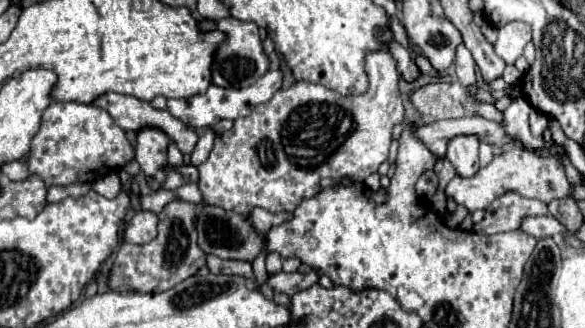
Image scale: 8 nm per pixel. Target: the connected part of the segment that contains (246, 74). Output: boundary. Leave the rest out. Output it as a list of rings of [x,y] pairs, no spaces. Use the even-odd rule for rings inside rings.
[[[226,17],[220,21],[200,21],[200,29],[210,31],[210,29],[220,29],[228,35],[226,43],[222,43],[214,55],[214,63],[212,63],[212,83],[218,87],[250,87],[254,85],[254,81],[258,81],[258,77],[262,77],[268,67],[270,67],[270,59],[264,53],[262,41],[258,37],[258,27],[254,23],[248,21],[240,21],[234,17]]]

